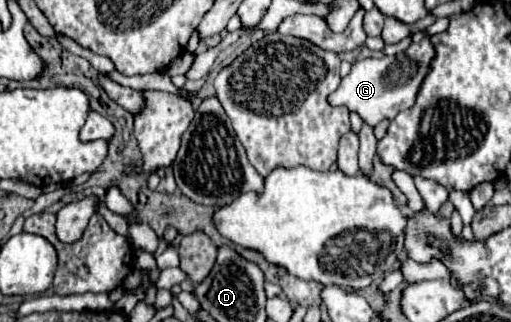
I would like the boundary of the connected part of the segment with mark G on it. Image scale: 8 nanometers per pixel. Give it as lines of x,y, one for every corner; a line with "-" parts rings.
423,38
421,42
413,42
405,52
397,56
357,60
349,76
345,76
341,86
329,96
329,102
333,106
347,106
351,112
357,112
367,124
377,126
383,118
395,118
401,110
407,110
415,104
419,84
423,84
423,76
427,76
433,56
435,48
431,40

